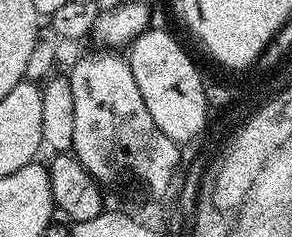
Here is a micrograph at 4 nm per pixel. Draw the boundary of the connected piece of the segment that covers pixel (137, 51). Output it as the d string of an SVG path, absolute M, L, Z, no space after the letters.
M149 27L129 46L129 64L133 79L141 90L141 99L153 115L153 123L177 143L191 141L207 125L209 108L205 99L205 81L199 78L199 69L191 62L191 57L179 46L175 37L170 37L163 29Z

